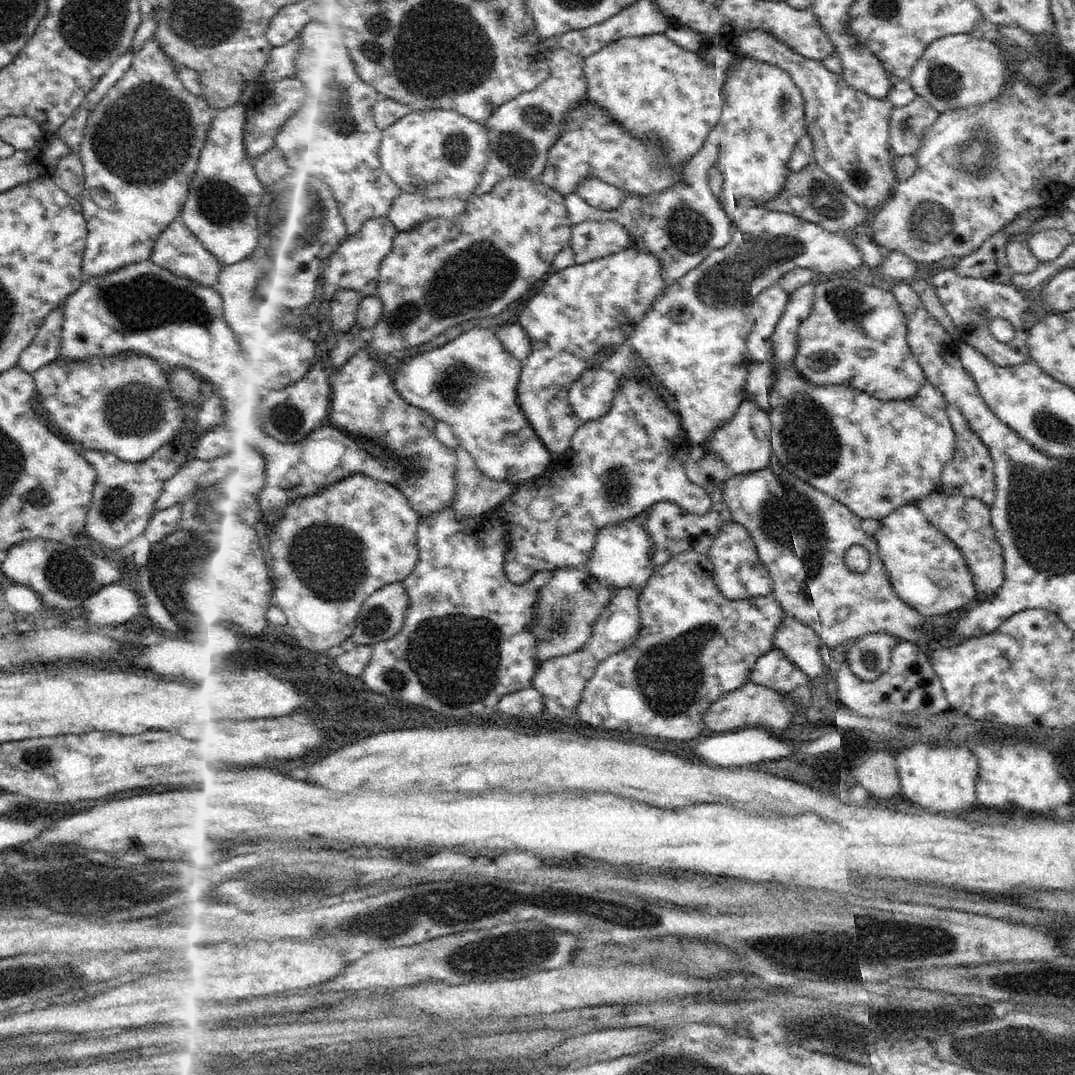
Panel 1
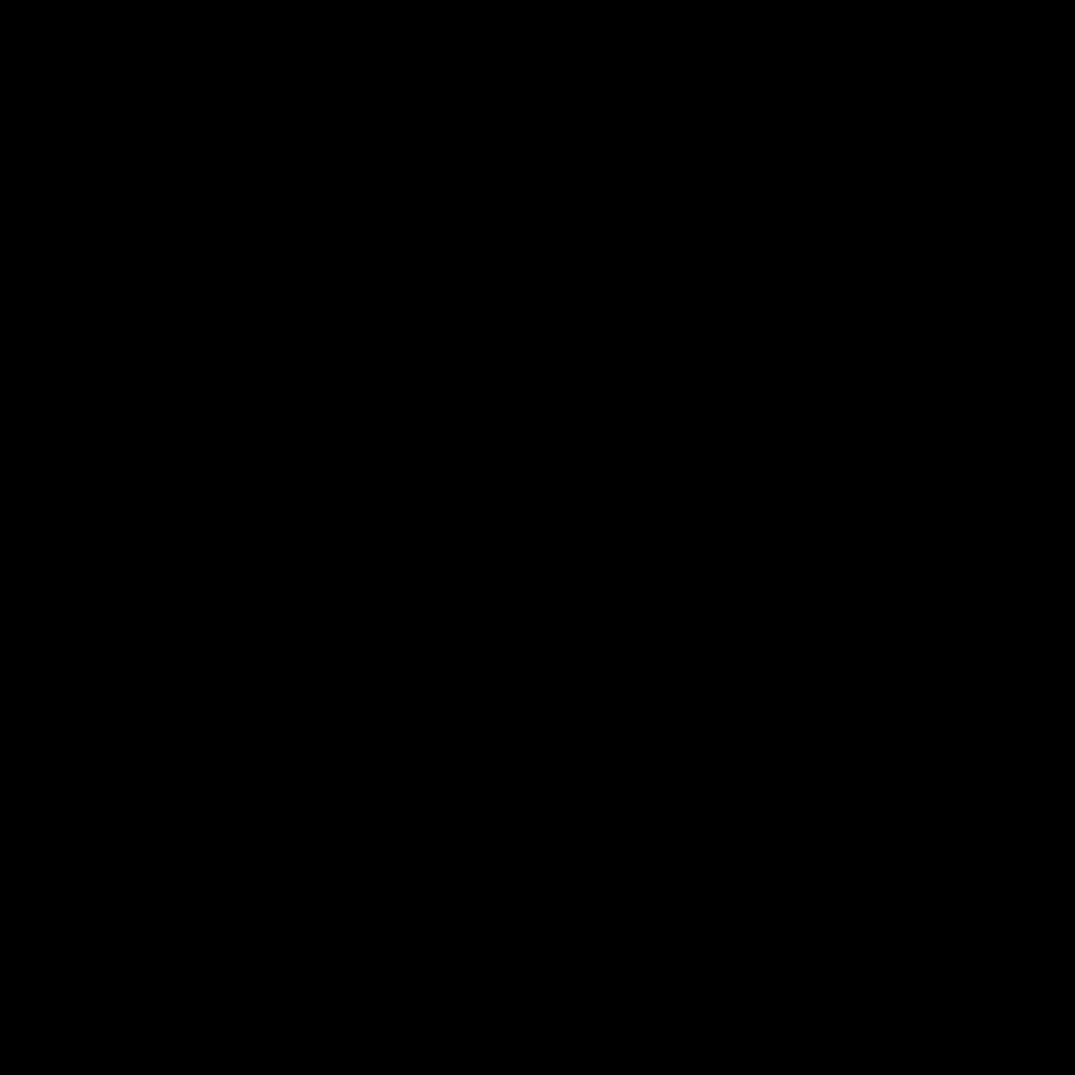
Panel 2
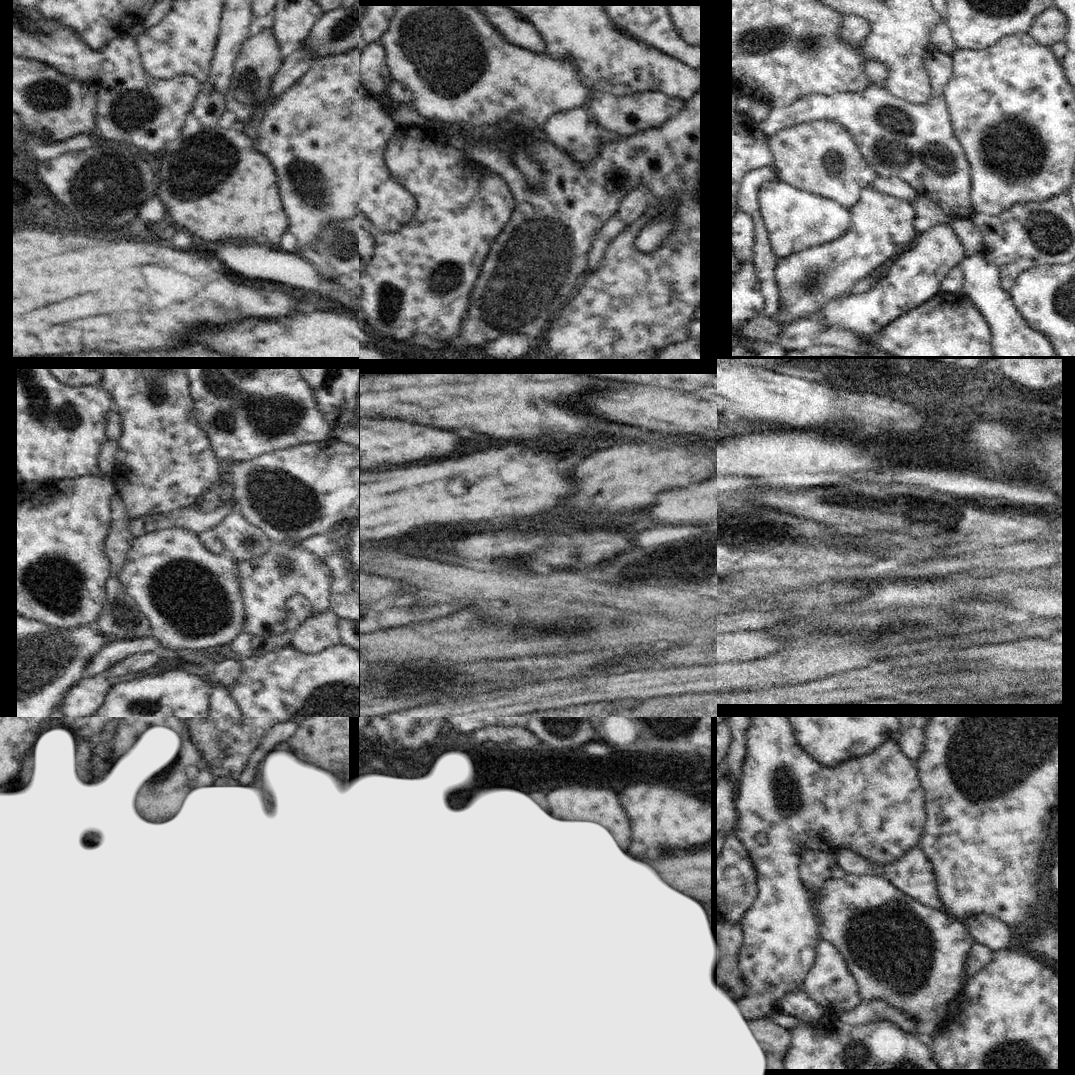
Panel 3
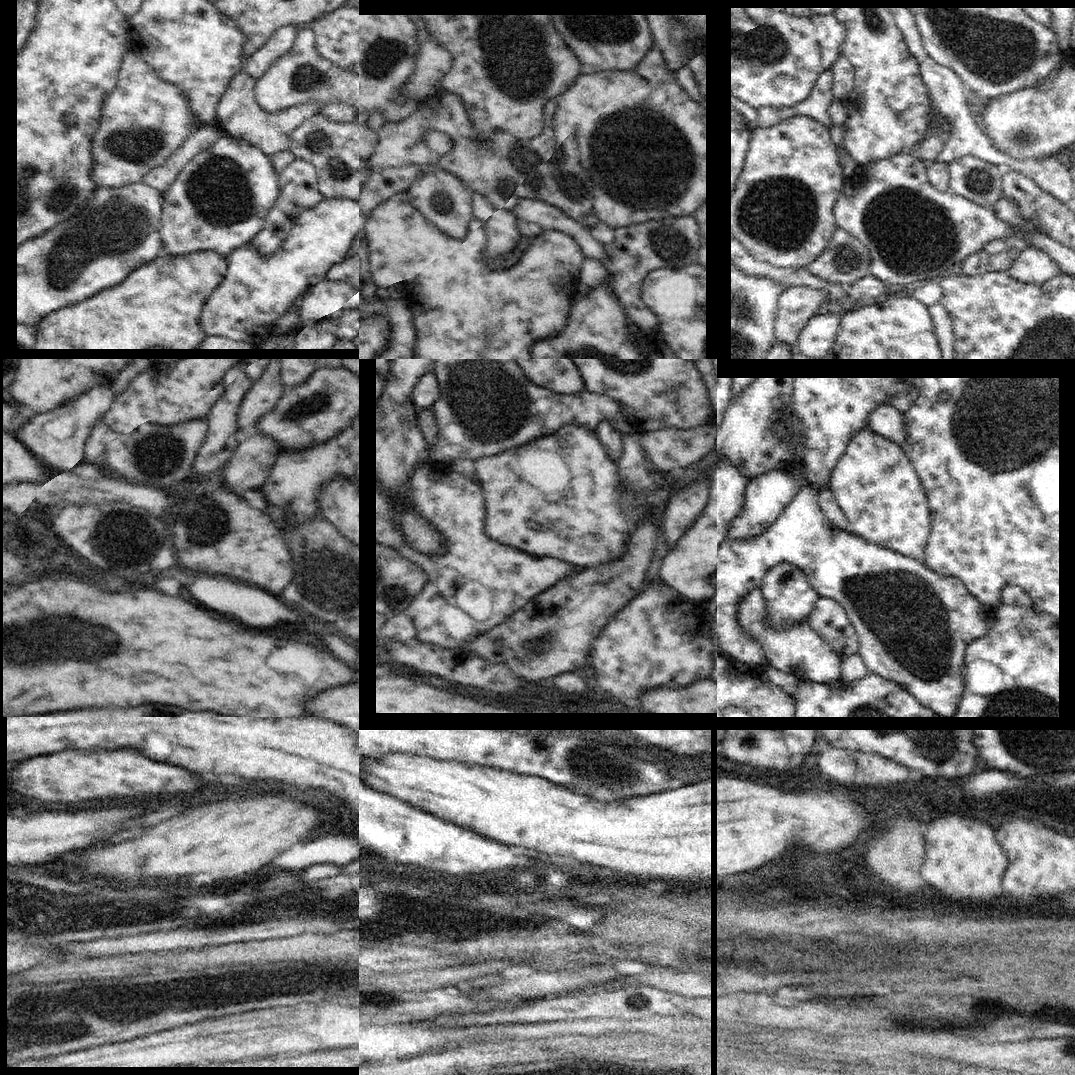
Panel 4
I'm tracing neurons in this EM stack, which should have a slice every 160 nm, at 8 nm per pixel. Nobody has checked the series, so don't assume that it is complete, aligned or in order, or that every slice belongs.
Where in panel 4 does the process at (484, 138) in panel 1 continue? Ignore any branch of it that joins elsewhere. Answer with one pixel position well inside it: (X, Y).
(446, 200)

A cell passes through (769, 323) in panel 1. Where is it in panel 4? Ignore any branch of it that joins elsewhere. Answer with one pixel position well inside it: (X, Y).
(816, 341)

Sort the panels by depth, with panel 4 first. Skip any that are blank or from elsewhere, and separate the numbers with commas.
4, 3, 1

